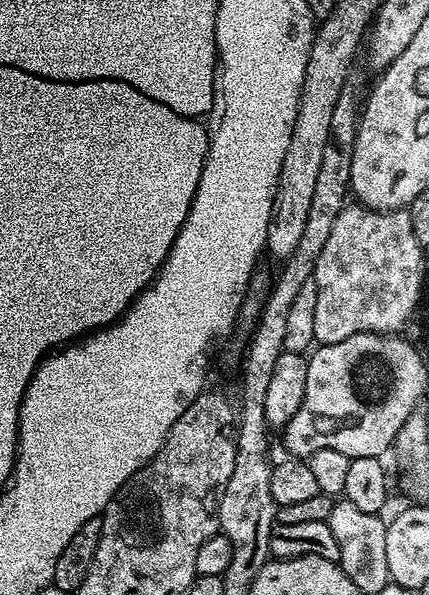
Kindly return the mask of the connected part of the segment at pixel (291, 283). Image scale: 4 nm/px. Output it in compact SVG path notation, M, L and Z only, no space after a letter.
M328 164L326 168L318 171L318 181L314 188L314 201L310 204L310 216L306 216L306 232L302 232L302 240L298 240L298 248L294 250L291 257L286 260L284 271L280 276L275 277L274 285L265 301L264 308L258 319L258 325L255 327L252 336L252 344L248 348L248 356L244 362L244 388L242 388L242 398L261 398L266 400L266 387L270 384L270 372L274 372L274 364L278 356L285 352L284 339L286 337L286 320L290 313L290 306L297 299L298 292L304 287L305 281L312 278L312 273L316 270L316 261L330 237L330 232L334 229L334 220L338 220L338 212L342 212L350 198L350 187L352 181L350 176L344 176L344 168L336 168L334 164Z

